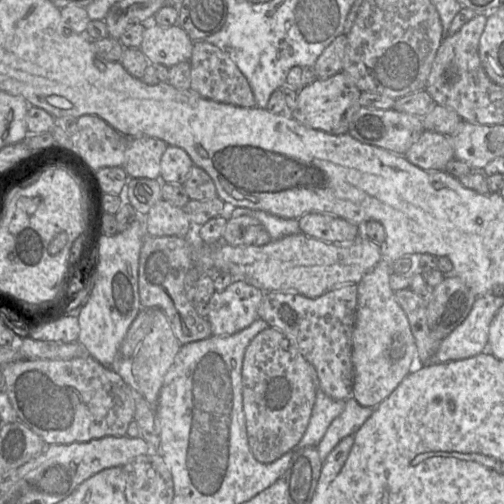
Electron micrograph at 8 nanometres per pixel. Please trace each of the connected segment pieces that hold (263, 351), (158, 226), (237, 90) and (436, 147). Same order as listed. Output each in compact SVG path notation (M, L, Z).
M268 327L252 339L242 364L242 402L248 443L258 462L271 463L300 442L319 390L314 367L282 332Z
M160 199L146 214L146 234L185 237L192 224L182 209Z
M206 41L194 43L190 89L206 99L240 107L255 107L256 101L248 80L228 53Z
M424 131L420 138L404 154L406 159L426 171L444 171L446 165L455 159L454 143L451 135Z

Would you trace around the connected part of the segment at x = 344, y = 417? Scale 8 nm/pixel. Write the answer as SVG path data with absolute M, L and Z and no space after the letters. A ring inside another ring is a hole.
M354 398L347 399L344 410L331 422L316 446L321 461L326 459L343 438L355 434L376 408L377 406L362 406Z

